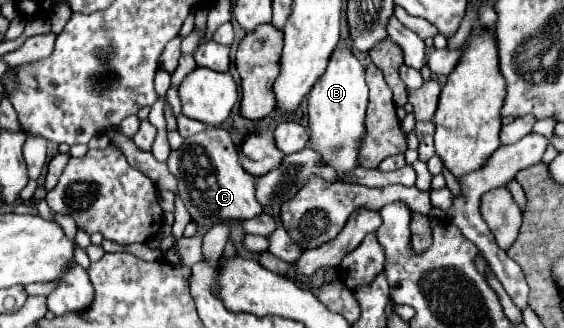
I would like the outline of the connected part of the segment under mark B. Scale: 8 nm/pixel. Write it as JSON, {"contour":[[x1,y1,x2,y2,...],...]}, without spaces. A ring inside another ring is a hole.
{"contour":[[342,37,332,53,324,75,308,93,310,115,310,147,316,149,324,163,346,173,358,167,358,147,364,137,364,113,368,103,368,87,364,83,364,67,354,57,350,37]]}

